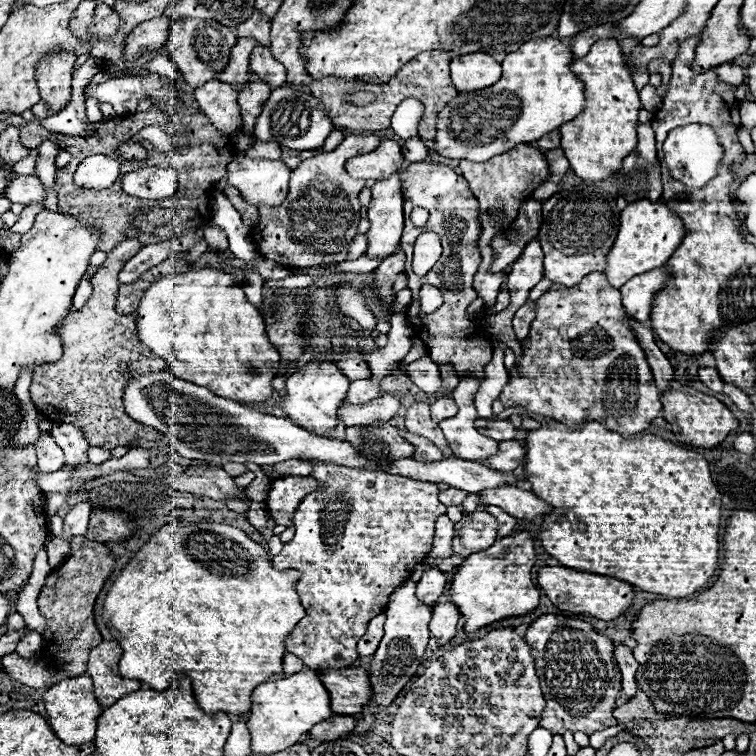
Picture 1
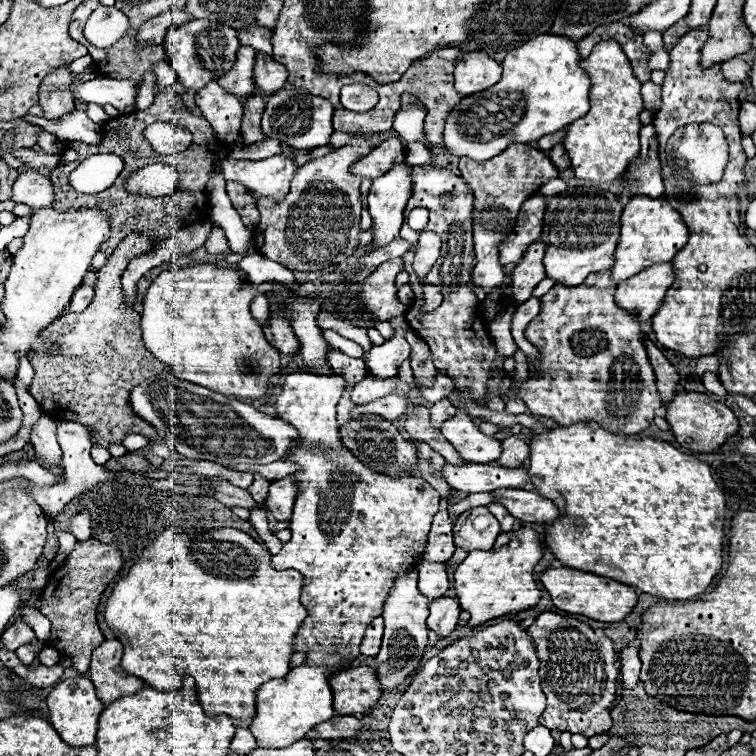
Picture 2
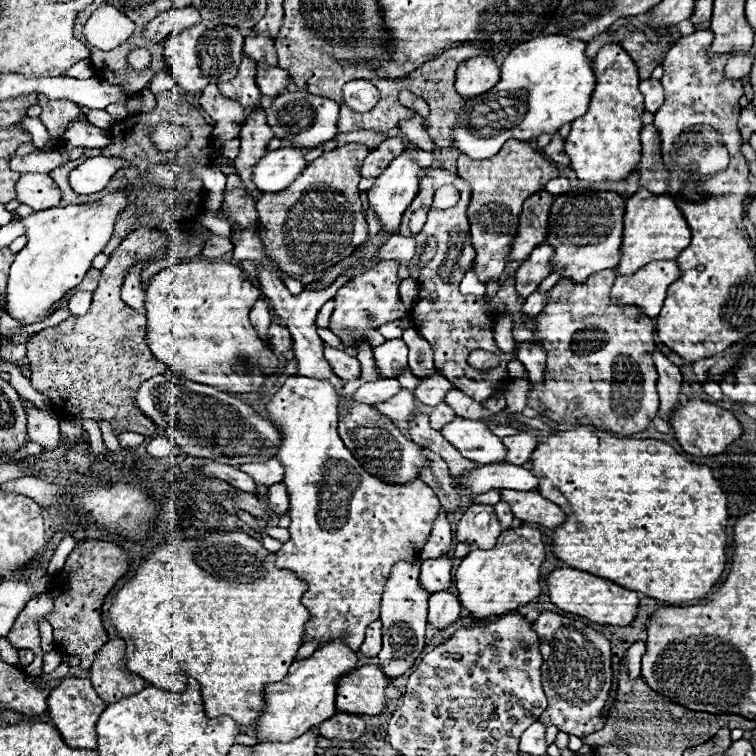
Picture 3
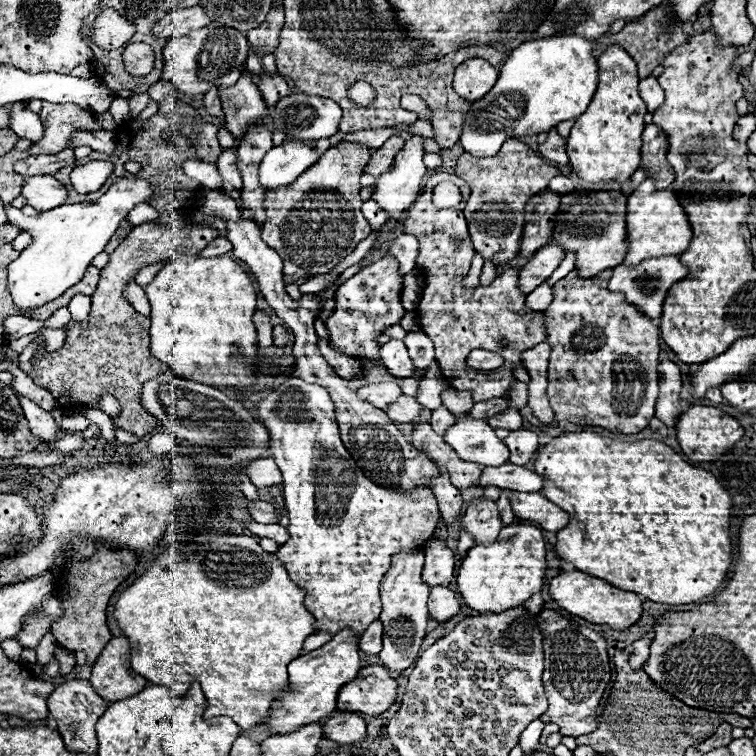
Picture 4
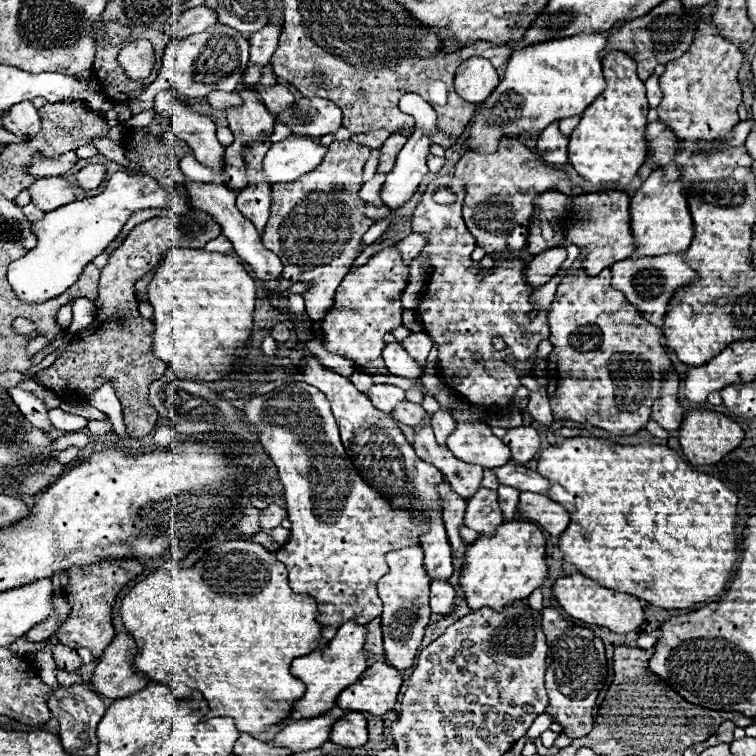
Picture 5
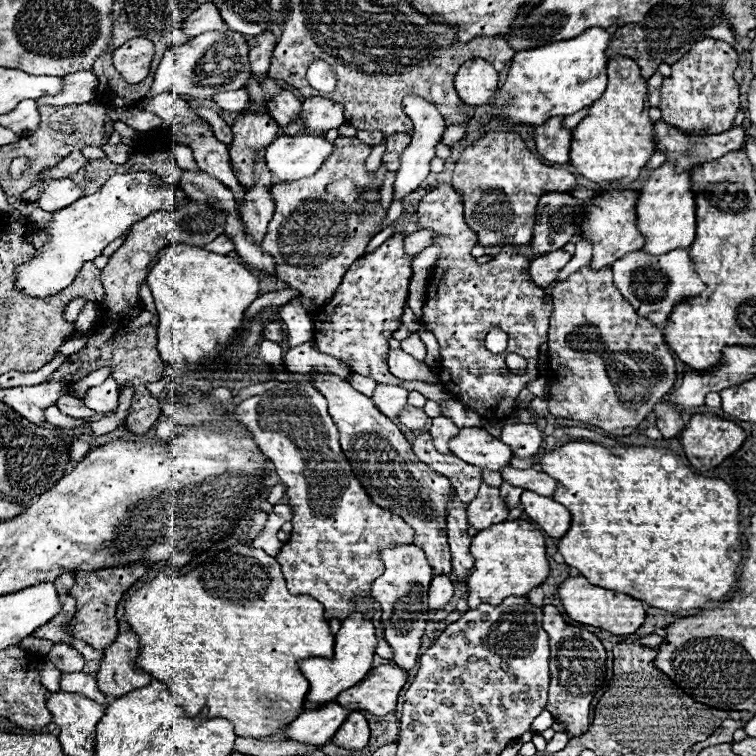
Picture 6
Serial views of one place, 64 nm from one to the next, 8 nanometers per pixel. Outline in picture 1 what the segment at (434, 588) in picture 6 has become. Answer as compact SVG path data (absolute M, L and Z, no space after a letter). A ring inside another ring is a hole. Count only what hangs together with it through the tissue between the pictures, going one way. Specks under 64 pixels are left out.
M438 602L432 606L432 618L430 618L430 632L436 636L438 646L450 642L456 634L456 624L460 620L460 612L456 604L452 602Z

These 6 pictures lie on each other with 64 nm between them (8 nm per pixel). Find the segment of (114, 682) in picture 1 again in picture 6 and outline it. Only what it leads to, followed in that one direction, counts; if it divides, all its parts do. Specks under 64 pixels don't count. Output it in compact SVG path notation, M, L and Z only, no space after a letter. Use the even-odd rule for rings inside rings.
M120 632L118 638L104 650L96 678L98 688L106 696L120 698L152 682L152 676L136 666L136 656L140 650L138 640L140 638L134 632Z

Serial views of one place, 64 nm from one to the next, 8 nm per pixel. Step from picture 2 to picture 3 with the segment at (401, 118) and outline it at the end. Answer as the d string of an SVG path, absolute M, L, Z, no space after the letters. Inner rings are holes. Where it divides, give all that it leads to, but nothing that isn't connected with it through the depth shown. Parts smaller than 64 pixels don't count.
M416 114L414 118L408 118L408 120L400 120L398 128L402 130L404 138L406 138L408 142L414 142L418 148L422 148L422 150L426 150L426 152L432 152L432 150L436 148L436 146L432 144L432 140L430 140L428 132L422 128L422 118L420 118L420 114Z

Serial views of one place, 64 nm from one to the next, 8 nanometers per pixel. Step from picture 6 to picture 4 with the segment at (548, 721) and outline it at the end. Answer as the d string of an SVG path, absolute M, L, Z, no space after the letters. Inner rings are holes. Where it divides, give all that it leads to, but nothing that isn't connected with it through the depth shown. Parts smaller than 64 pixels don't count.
M538 718L538 720L534 720L534 722L520 734L520 746L522 746L522 750L524 750L526 754L540 746L540 734L542 734L544 726L546 726L546 724Z

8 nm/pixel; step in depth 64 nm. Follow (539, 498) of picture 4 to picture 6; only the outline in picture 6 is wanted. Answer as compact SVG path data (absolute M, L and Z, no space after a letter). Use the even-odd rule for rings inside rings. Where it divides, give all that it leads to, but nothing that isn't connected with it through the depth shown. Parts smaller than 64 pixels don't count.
M522 492L520 504L524 512L544 530L550 538L562 538L570 528L570 512L556 500L548 500L546 496L536 496L536 492Z

